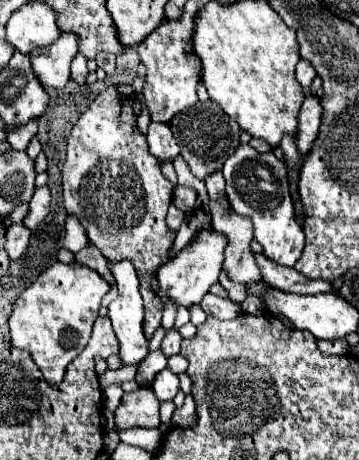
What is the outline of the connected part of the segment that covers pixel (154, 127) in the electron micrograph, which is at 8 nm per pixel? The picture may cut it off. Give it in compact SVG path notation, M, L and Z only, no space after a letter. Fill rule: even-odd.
M152 121L148 127L146 139L148 139L148 151L158 161L174 161L180 155L180 147L176 145L168 125L160 125Z

